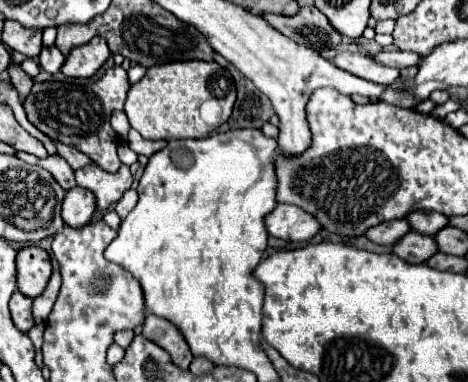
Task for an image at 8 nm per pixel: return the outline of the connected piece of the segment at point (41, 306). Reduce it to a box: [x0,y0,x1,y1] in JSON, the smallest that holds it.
[33,271,61,327]

